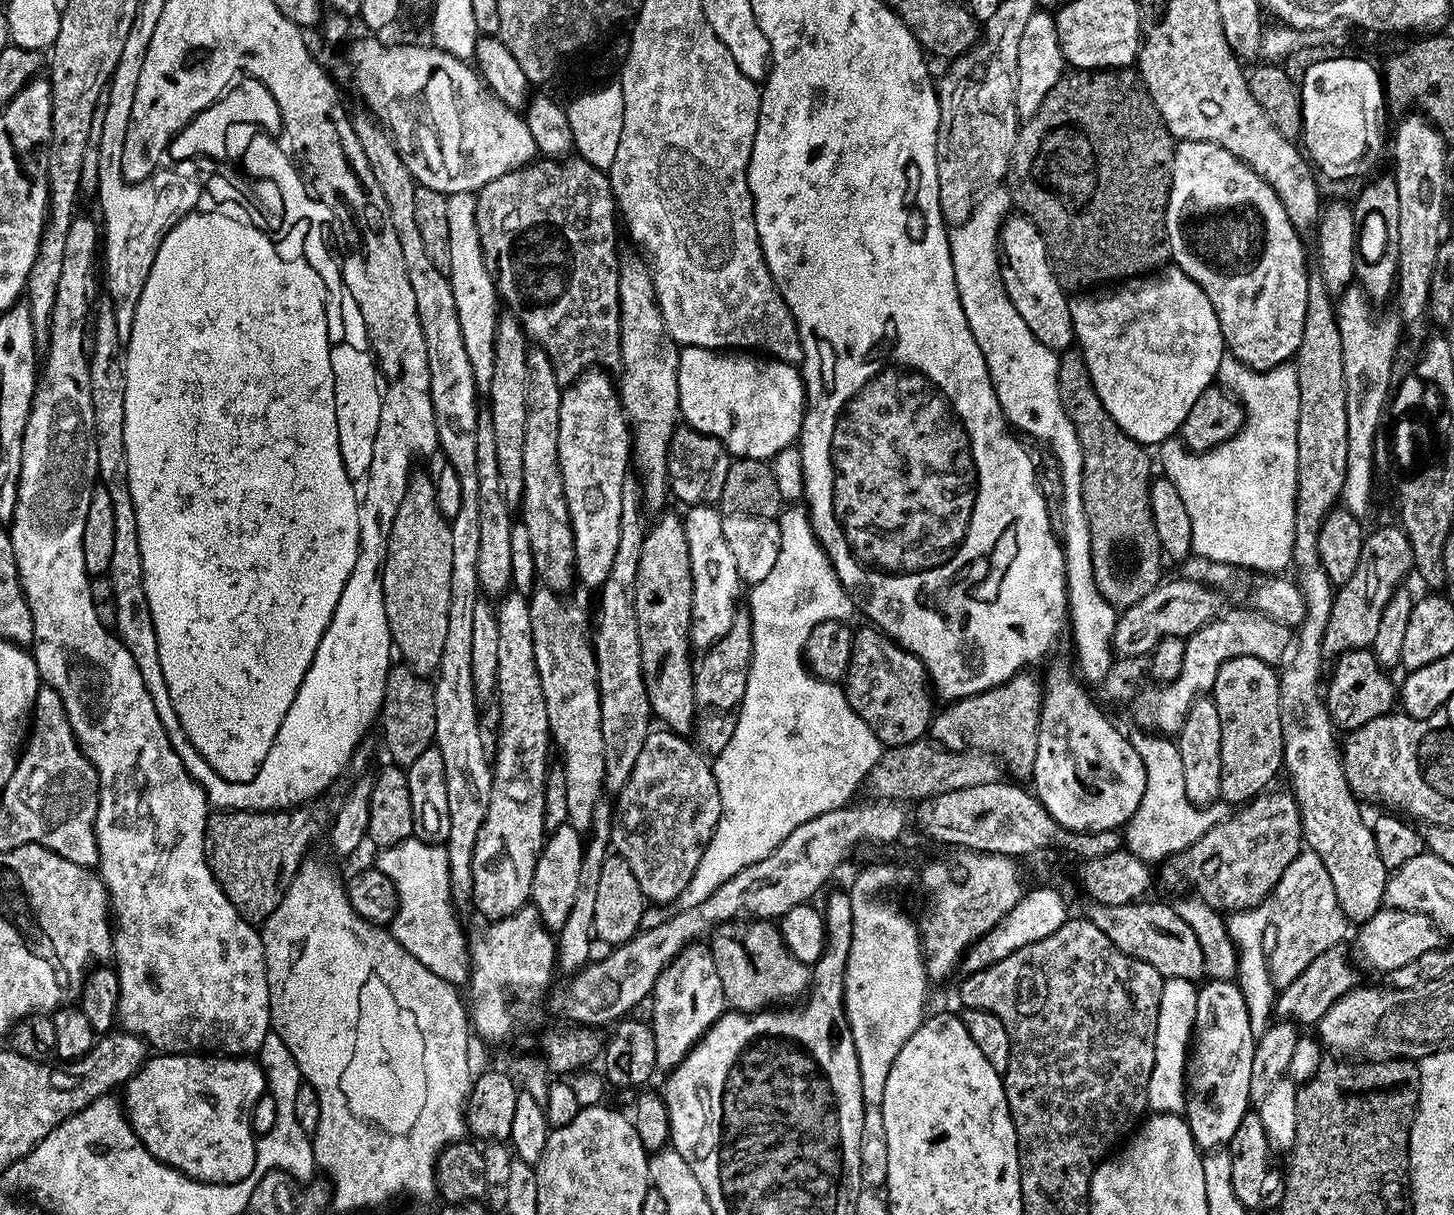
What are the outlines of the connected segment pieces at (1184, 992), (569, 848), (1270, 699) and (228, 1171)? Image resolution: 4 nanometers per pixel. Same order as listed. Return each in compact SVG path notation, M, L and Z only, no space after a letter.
M1170 980L1165 997L1165 1020L1161 1021L1159 1065L1148 1095L1148 1107L1156 1114L1184 1114L1189 1111L1190 1088L1186 1083L1186 1057L1196 1031L1201 989L1193 982Z
M564 824L557 832L555 829L549 835L544 846L544 853L540 856L536 881L532 887L531 903L539 912L545 927L553 933L559 934L563 930L570 919L570 914L574 911L581 885L585 849L585 837L580 837L578 829Z
M1256 657L1234 658L1221 668L1214 701L1222 720L1223 799L1247 806L1273 787L1276 775L1285 771L1284 701L1280 693L1281 673Z
M156 1054L149 1059L144 1068L123 1089L122 1103L126 1109L128 1120L136 1131L136 1139L140 1140L150 1150L154 1159L161 1164L176 1169L177 1172L188 1176L192 1180L199 1180L201 1184L237 1184L248 1179L253 1174L255 1166L252 1164L252 1146L257 1143L258 1135L253 1128L253 1116L259 1100L268 1092L268 1077L264 1075L263 1067L252 1058L221 1058L216 1054L185 1054L169 1056Z

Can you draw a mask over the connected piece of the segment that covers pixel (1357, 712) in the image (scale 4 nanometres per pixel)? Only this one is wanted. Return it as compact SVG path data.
M1372 650L1351 652L1335 666L1336 678L1332 690L1326 694L1328 713L1337 729L1345 728L1345 733L1358 731L1375 719L1391 713L1398 704L1398 684L1391 680L1385 667L1376 659Z

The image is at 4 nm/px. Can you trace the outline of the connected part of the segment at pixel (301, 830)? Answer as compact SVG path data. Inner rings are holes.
M301 806L283 812L220 810L209 819L208 864L232 905L239 910L240 917L249 924L263 926L274 910L282 906L296 875L309 859L312 843L329 831L333 813L316 807L320 806Z

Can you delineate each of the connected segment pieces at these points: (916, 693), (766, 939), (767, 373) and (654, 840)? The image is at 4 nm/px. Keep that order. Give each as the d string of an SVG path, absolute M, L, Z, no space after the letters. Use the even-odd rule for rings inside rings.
M867 627L856 632L852 668L846 681L852 709L876 731L885 749L916 744L931 733L932 722L938 715L928 667L879 628Z
M767 919L733 922L720 935L715 937L714 951L725 998L733 1009L745 1014L772 1010L799 1001L811 989L814 983L813 969L792 953L775 923Z
M684 348L680 353L680 410L683 419L688 420L689 429L712 436L728 447L733 457L742 460L767 460L775 461L775 456L780 456L791 444L795 445L804 432L804 414L808 406L808 394L804 387L804 377L801 369L794 364L784 364L780 360L761 358L756 354L733 354L728 350L715 348Z
M671 730L663 731L653 731L648 737L646 746L630 773L632 781L628 784L628 805L624 808L624 817L620 824L618 820L618 827L612 833L611 847L636 868L644 894L653 905L675 905L683 894L680 888L660 888L660 884L664 884L664 880L680 880L680 884L690 886L708 843L714 838L720 819L724 817L724 807L720 780L708 765L709 757L691 739Z

